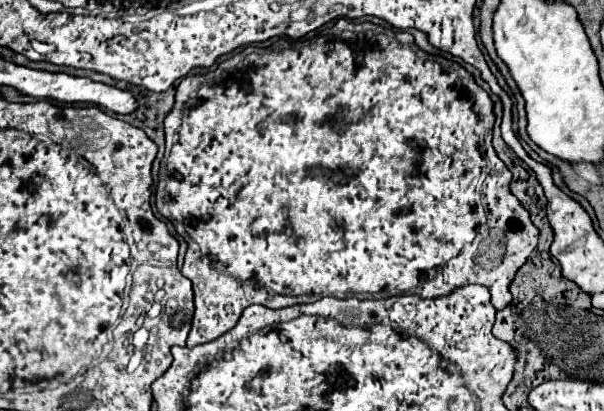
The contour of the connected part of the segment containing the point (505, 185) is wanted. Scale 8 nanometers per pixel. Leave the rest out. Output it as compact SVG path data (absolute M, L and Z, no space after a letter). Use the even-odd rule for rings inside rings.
M341 18L331 28L317 30L313 38L279 38L267 48L247 46L209 72L201 74L201 80L189 80L189 84L193 84L193 88L185 92L185 80L181 80L175 94L175 104L165 118L165 156L161 160L159 182L155 188L155 194L161 196L161 200L169 208L175 226L185 236L189 236L187 244L195 242L199 250L207 254L201 256L201 252L187 252L185 264L181 268L183 276L191 280L195 290L195 316L187 346L205 344L223 336L237 324L241 312L251 304L261 304L277 310L291 304L307 304L311 298L325 296L369 298L373 294L417 294L421 298L443 298L451 296L457 288L463 288L467 284L481 284L489 288L491 304L497 312L509 306L509 286L517 270L535 250L539 242L539 230L529 220L529 212L511 194L511 172L497 158L492 145L495 122L493 102L459 62L421 50L415 44L413 36L405 30L395 30L393 40L391 28L377 26L373 22L351 22ZM487 208L489 222L483 222L481 216L485 218ZM261 288L269 288L269 292L283 296L261 294Z

